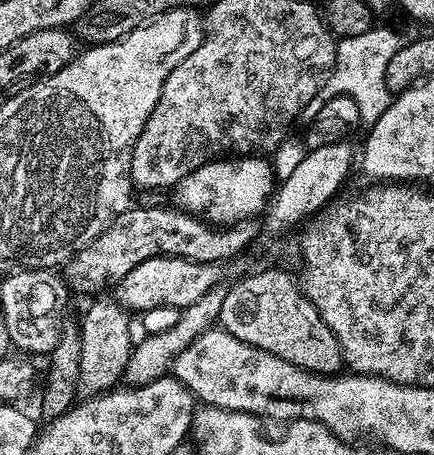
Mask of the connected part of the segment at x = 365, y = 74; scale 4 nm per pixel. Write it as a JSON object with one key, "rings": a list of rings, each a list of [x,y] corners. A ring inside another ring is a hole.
{"rings":[[[373,25],[366,33],[347,39],[339,38],[336,46],[336,61],[334,70],[326,79],[320,95],[323,100],[331,99],[337,95],[350,95],[358,106],[358,118],[363,124],[373,125],[388,109],[392,102],[392,93],[386,84],[386,70],[388,61],[402,48],[403,36],[400,37],[390,27]]]}

